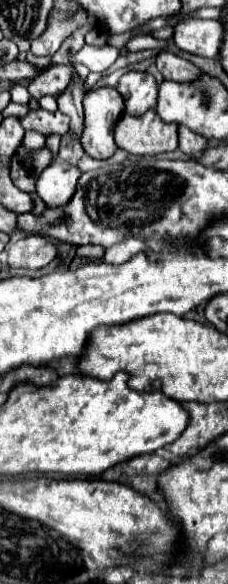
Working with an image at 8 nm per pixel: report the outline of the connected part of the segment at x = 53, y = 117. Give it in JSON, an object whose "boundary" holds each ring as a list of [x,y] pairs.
{"boundary":[[[37,110],[37,112],[29,112],[27,116],[19,118],[19,122],[23,124],[23,130],[37,130],[41,132],[45,138],[57,134],[57,136],[65,136],[69,130],[69,118],[65,114],[57,112],[47,112],[47,110]]]}

